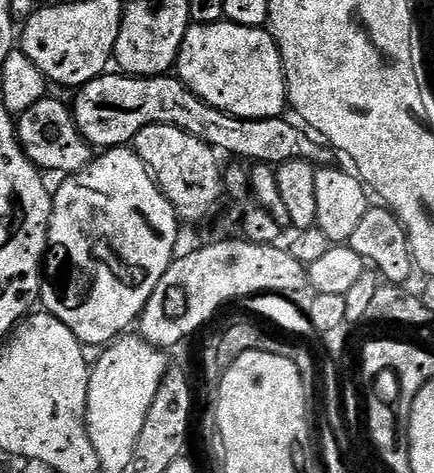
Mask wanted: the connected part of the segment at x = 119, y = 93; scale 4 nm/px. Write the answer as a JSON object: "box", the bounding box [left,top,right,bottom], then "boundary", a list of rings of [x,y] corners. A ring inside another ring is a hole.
{"box":[70,71,333,167],"boundary":[[[105,71],[101,77],[81,85],[75,97],[76,102],[71,102],[70,108],[78,131],[89,145],[100,151],[135,142],[142,127],[169,125],[194,135],[194,139],[202,139],[202,143],[211,145],[221,154],[233,153],[236,157],[245,157],[251,163],[275,167],[287,161],[302,159],[317,167],[333,164],[333,150],[299,124],[291,125],[287,116],[270,119],[235,117],[218,107],[210,107],[210,103],[194,95],[194,91],[187,89],[176,75],[130,77],[119,71]]]}

